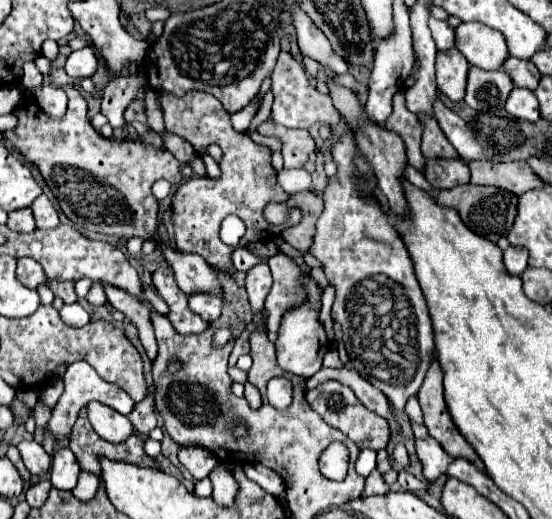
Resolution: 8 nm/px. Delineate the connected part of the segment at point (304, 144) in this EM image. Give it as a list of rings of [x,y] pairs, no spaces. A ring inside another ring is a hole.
[[[265,121],[257,132],[269,137],[277,137],[281,141],[283,165],[285,169],[303,167],[309,153],[315,149],[315,141],[305,129],[285,129],[283,125],[275,125]]]

